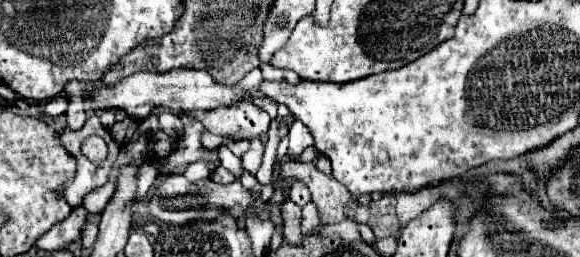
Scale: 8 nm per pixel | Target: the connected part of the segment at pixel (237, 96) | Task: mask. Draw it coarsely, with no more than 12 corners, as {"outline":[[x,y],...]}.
{"outline":[[203,70],[139,72],[91,92],[93,108],[213,110],[251,90]]}

